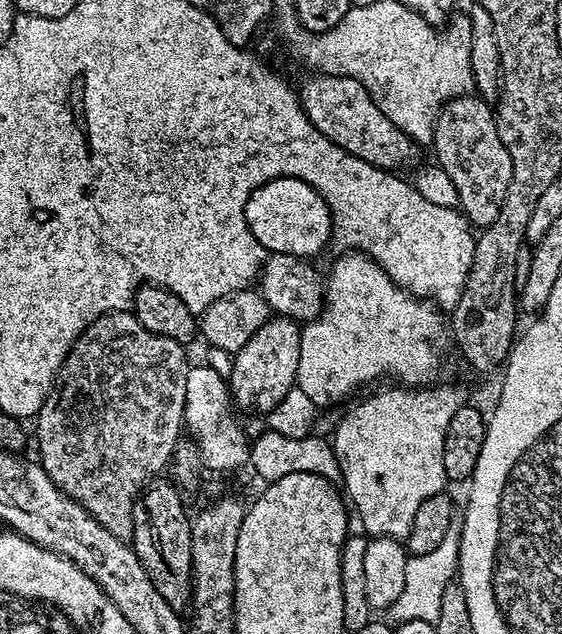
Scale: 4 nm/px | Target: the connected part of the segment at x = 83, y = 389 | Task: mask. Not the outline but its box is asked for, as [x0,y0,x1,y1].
[35,310,190,540]

